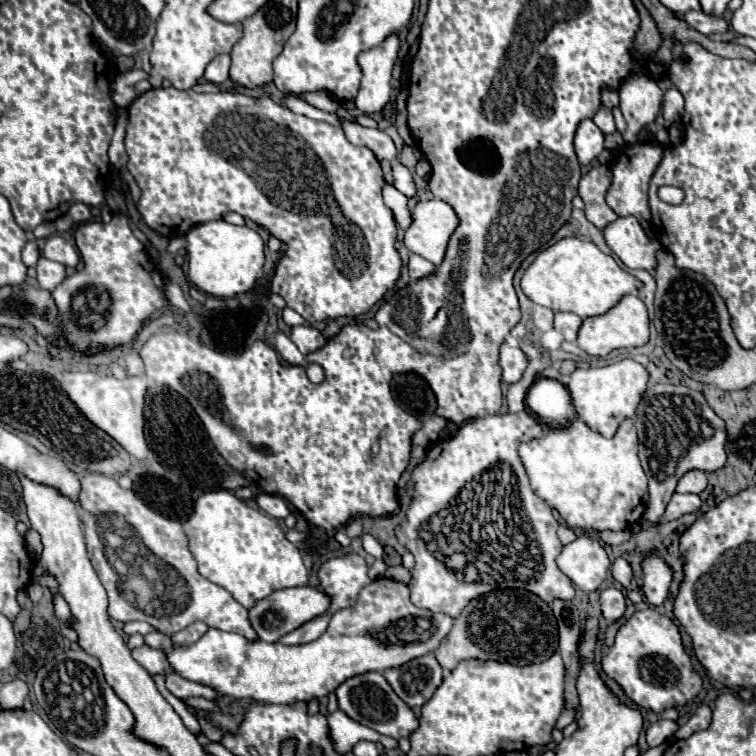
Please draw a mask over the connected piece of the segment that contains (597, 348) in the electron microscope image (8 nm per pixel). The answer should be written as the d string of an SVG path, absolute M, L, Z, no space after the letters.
M636 294L624 296L614 308L610 308L602 316L586 318L580 332L578 332L578 346L592 356L606 356L616 348L636 348L644 346L650 338L650 320L644 302Z

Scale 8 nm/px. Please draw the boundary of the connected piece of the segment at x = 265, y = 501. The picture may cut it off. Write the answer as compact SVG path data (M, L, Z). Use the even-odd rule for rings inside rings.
M262 492L262 494L256 498L256 502L258 502L258 506L260 506L266 514L270 514L272 518L286 518L286 516L290 514L286 500L280 498L280 496L264 494L264 492Z

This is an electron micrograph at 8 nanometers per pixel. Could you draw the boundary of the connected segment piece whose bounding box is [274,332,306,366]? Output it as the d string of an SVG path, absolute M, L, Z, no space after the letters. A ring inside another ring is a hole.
M282 332L276 334L274 348L276 348L276 352L278 352L288 364L296 364L296 366L304 366L304 364L306 364L304 354L300 354L300 350L296 348L296 344L294 344L286 334L282 334Z

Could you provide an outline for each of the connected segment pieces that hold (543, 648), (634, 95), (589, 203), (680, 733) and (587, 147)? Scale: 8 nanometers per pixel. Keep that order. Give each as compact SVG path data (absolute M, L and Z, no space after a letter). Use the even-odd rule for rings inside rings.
M492 590L470 600L454 620L446 640L434 650L444 670L456 668L462 660L496 660L508 664L538 664L558 650L558 628L546 602L526 590Z
M632 74L624 80L620 86L620 110L628 124L624 132L626 144L634 144L638 132L656 120L660 114L662 96L664 92L658 84L644 74Z
M598 164L586 176L582 176L580 188L578 188L578 194L584 200L586 218L600 230L618 218L604 200L610 184L612 184L610 166Z
M702 704L702 706L698 706L698 710L690 716L690 720L674 732L674 738L688 738L688 736L692 736L692 734L698 732L698 730L706 730L708 724L710 724L710 720L712 720L712 710L710 710L706 704Z
M592 120L580 122L576 136L574 136L574 148L576 148L578 162L582 166L588 166L604 150L604 134Z

